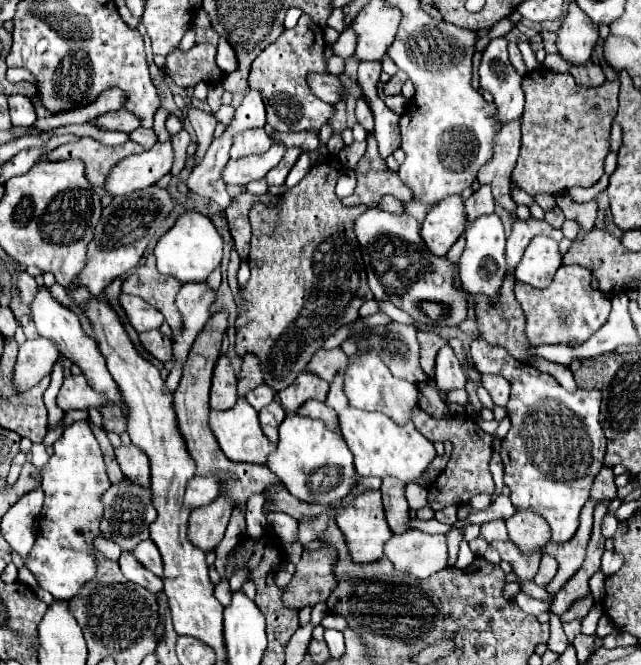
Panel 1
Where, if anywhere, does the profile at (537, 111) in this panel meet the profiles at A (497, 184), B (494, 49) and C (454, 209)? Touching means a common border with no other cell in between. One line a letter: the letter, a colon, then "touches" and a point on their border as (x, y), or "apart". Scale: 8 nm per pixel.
A: touches (518, 152)
B: touches (524, 97)
C: apart

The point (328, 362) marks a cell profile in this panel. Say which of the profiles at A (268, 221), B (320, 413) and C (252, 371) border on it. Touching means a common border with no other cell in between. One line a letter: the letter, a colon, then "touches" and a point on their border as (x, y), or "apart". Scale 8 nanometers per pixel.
A: touches (310, 359)
B: apart
C: apart

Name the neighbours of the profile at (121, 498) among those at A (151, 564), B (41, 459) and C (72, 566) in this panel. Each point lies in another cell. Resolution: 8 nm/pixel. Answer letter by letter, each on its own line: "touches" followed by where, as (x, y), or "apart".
A: touches (139, 543)
B: apart
C: touches (102, 509)

